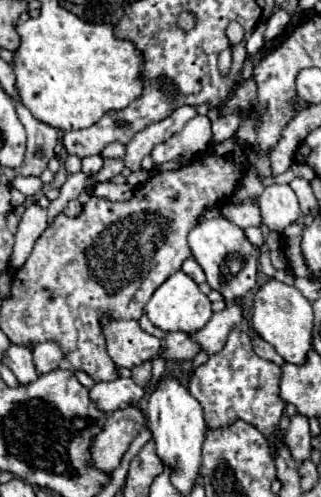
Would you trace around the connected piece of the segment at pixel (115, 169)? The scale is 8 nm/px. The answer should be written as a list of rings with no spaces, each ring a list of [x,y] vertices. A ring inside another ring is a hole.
[[[104,160],[102,170],[90,174],[90,178],[96,180],[96,182],[108,182],[108,180],[112,180],[118,172],[122,172],[122,160]]]

